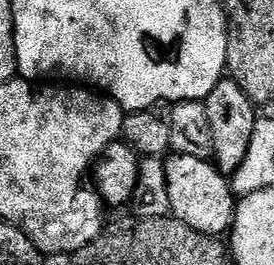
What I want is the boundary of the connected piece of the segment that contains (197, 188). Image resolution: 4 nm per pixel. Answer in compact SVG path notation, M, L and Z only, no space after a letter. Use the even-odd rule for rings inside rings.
M175 153L167 156L164 169L166 171L166 185L170 191L170 205L172 206L171 214L177 219L181 219L183 223L190 229L194 229L203 235L211 235L220 237L231 228L232 218L236 216L237 196L232 190L232 184L229 176L224 175L216 164L198 157L186 157Z

